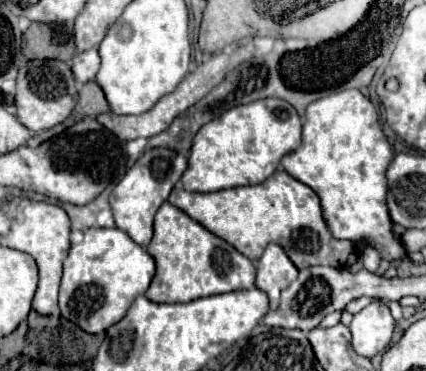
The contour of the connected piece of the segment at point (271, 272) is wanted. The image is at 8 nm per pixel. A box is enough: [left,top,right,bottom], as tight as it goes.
[256,243,298,309]

